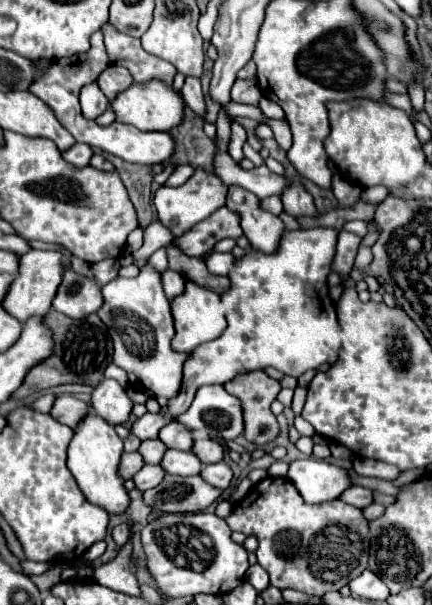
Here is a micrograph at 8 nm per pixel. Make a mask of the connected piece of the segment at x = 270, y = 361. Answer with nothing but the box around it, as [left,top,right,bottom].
[132,227,342,441]

